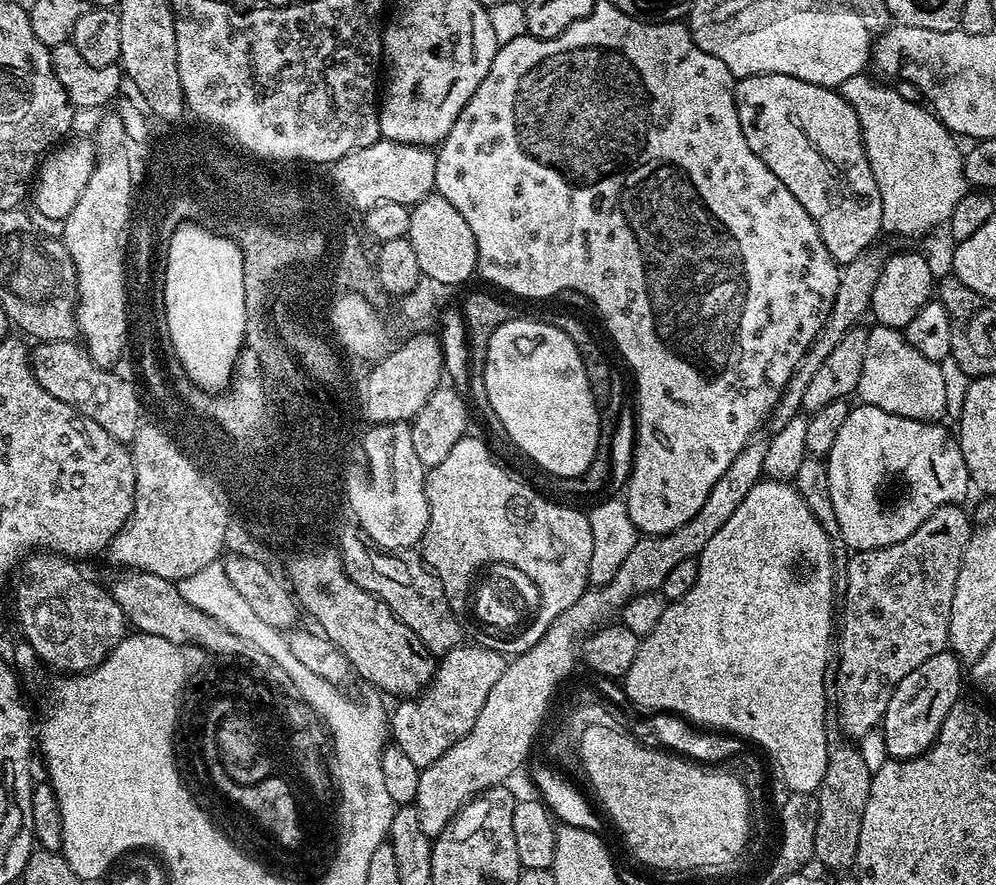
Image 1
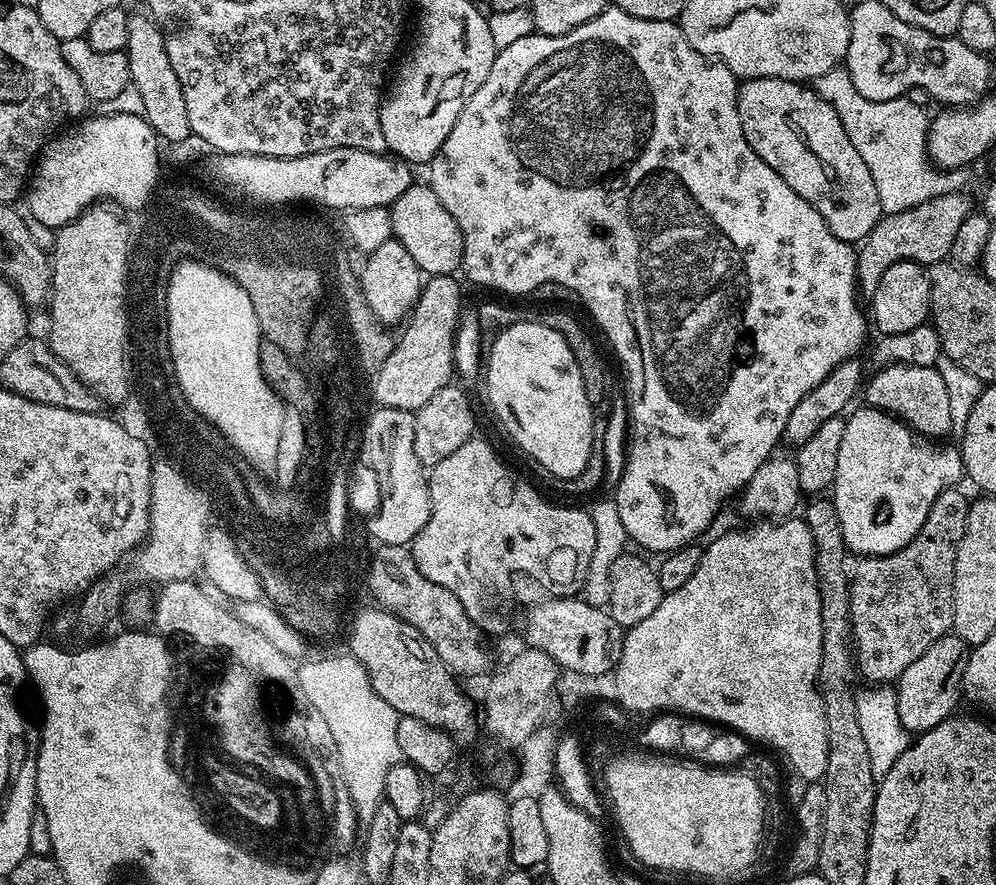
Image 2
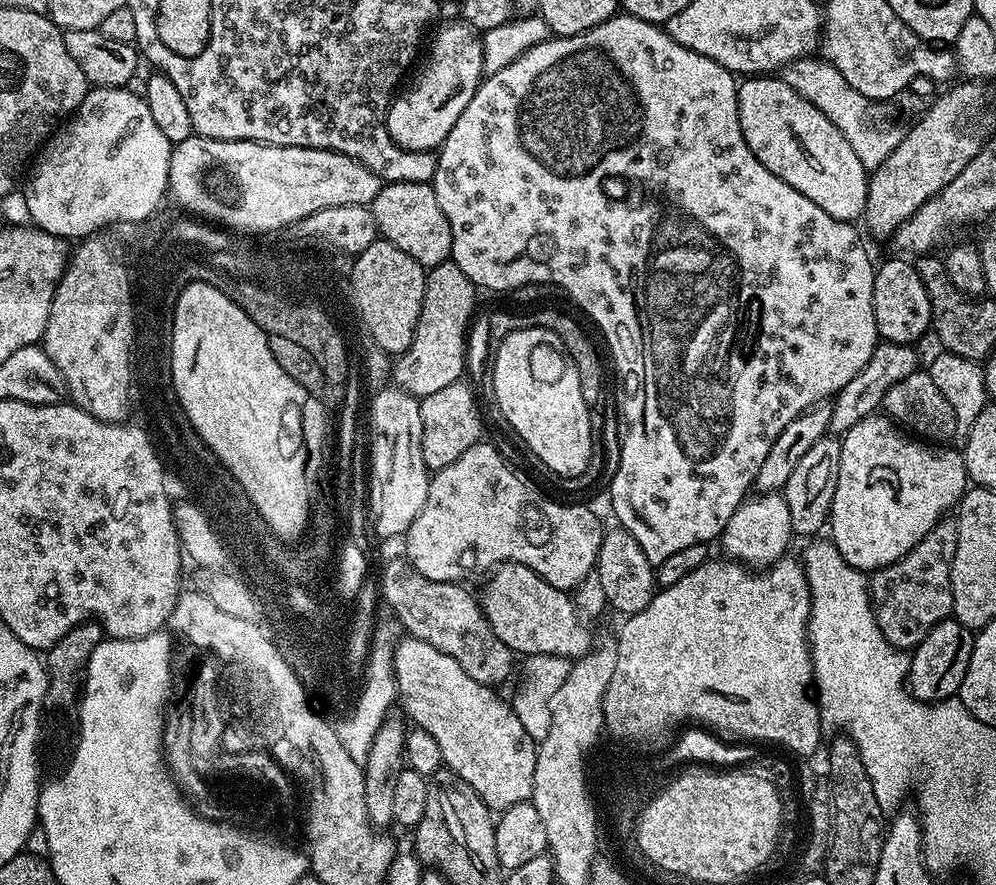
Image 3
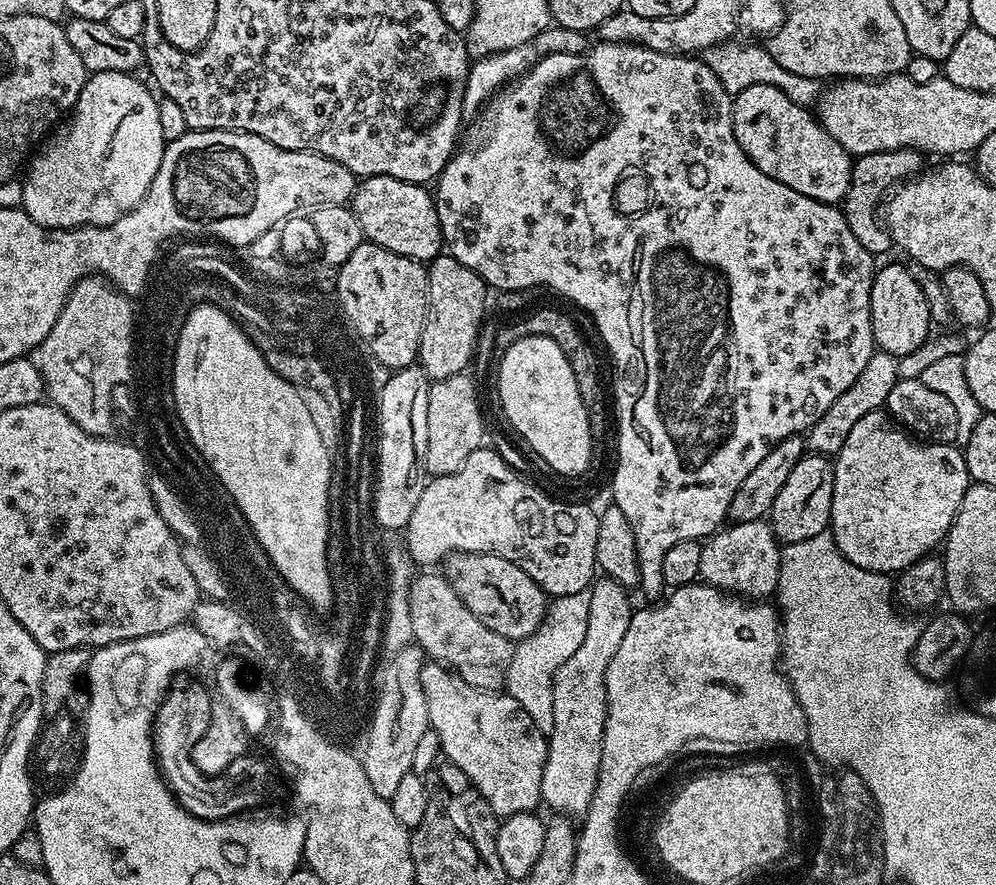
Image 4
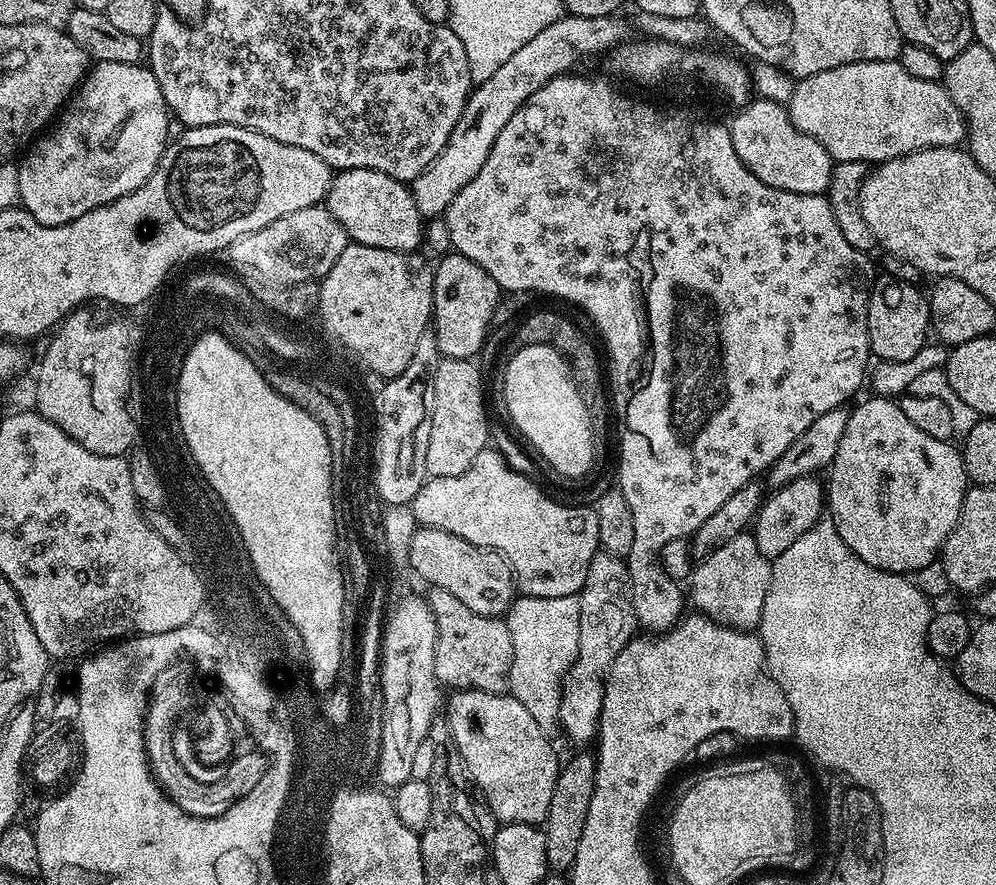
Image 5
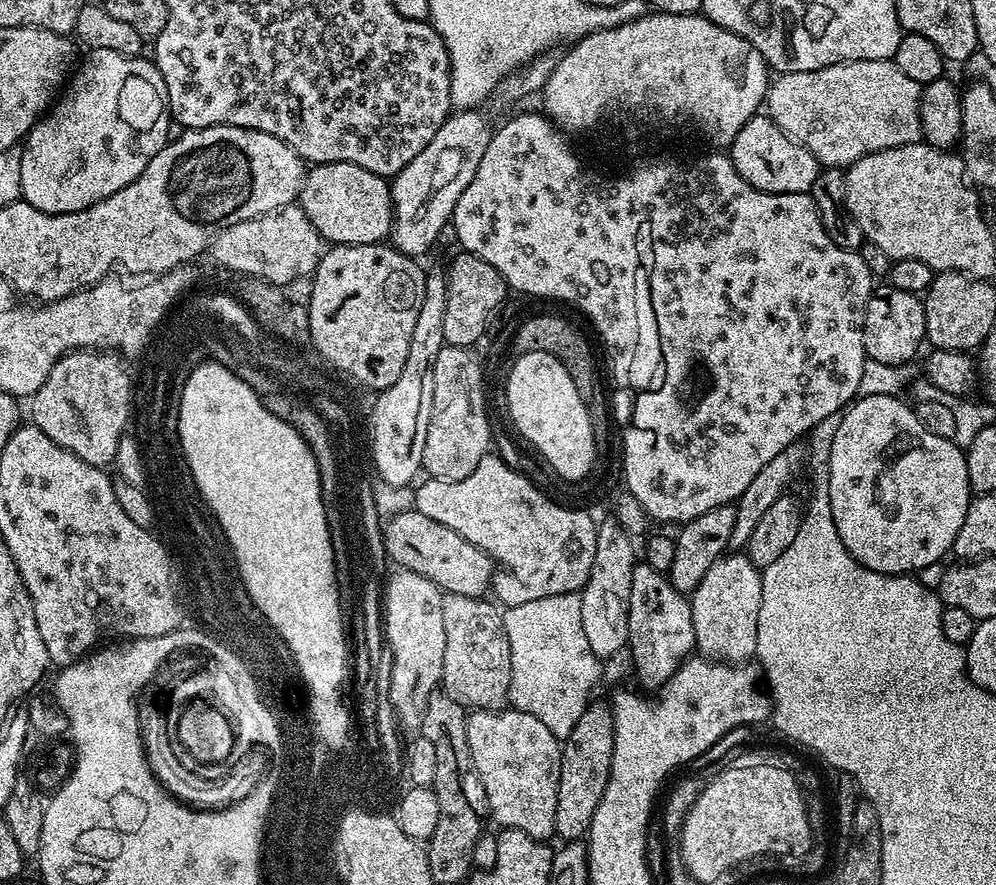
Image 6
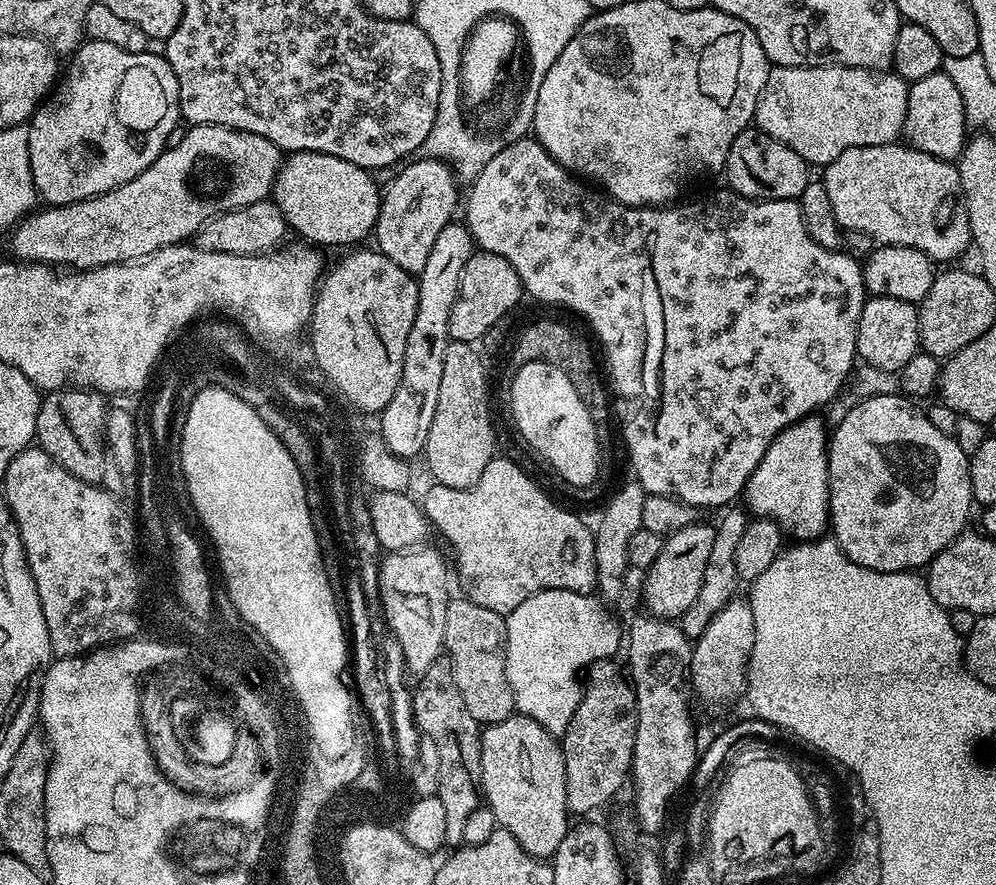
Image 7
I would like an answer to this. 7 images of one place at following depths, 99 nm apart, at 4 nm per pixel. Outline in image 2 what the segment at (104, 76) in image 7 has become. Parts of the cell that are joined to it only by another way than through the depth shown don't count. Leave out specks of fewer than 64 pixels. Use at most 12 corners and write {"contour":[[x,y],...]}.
{"contour":[[92,114],[44,145],[26,184],[52,229],[136,204],[162,165],[144,116]]}

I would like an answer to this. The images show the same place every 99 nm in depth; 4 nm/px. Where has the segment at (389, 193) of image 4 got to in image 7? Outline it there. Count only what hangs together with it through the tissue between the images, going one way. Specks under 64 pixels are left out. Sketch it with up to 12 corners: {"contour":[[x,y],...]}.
{"contour":[[293,152],[271,199],[301,241],[373,235],[381,189],[367,168]]}

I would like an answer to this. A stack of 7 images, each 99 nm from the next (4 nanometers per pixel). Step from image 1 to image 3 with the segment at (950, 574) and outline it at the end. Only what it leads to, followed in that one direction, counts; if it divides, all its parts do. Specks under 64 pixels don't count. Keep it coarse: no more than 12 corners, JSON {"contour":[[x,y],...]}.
{"contour":[[945,518],[871,573],[888,644],[915,649],[952,616],[958,526]]}

